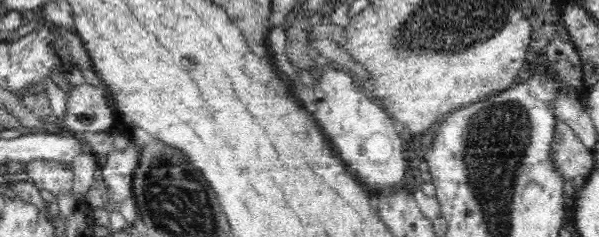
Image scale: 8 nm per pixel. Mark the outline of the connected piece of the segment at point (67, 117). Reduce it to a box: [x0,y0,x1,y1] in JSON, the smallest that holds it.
[62,83,116,133]

